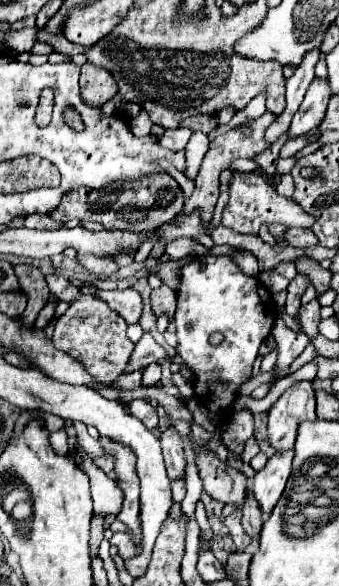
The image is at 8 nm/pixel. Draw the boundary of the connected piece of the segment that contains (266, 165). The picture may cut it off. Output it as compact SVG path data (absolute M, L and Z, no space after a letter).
M288 132L283 134L271 148L269 148L269 152L263 152L259 158L257 158L257 164L263 168L263 170L267 170L269 174L275 174L277 172L277 162L279 162L279 152L281 152L281 148L287 142Z

